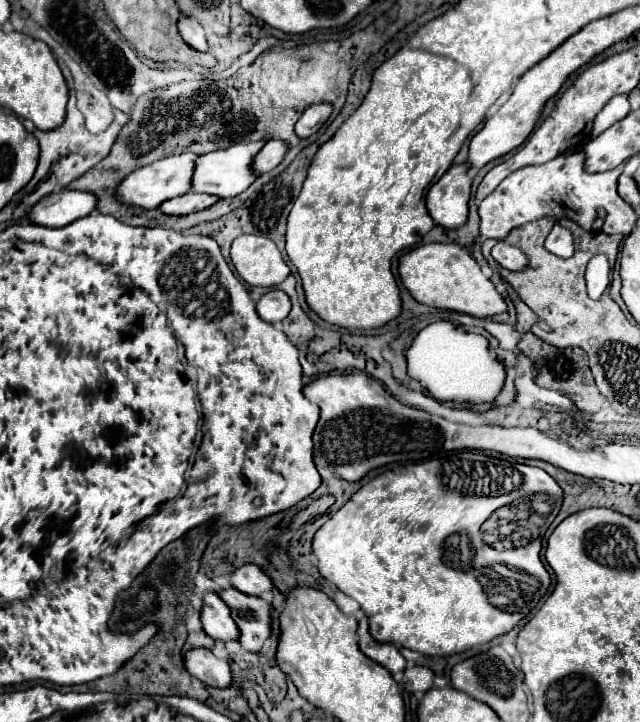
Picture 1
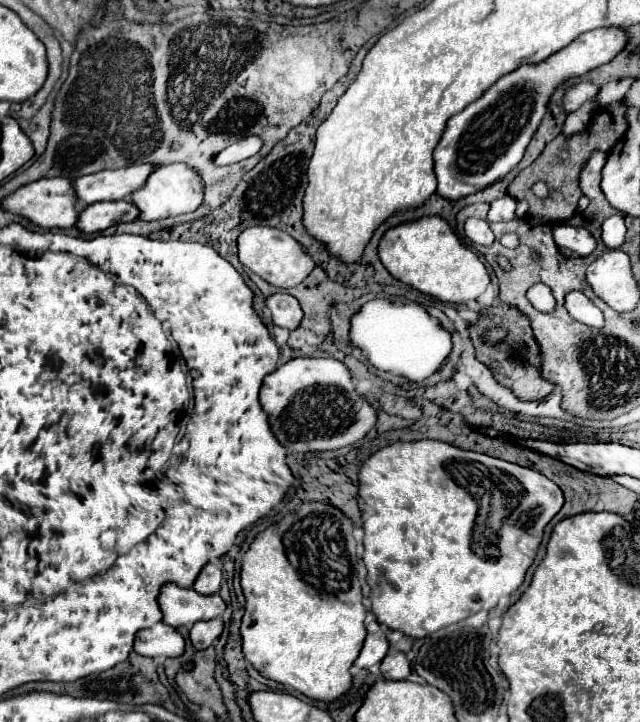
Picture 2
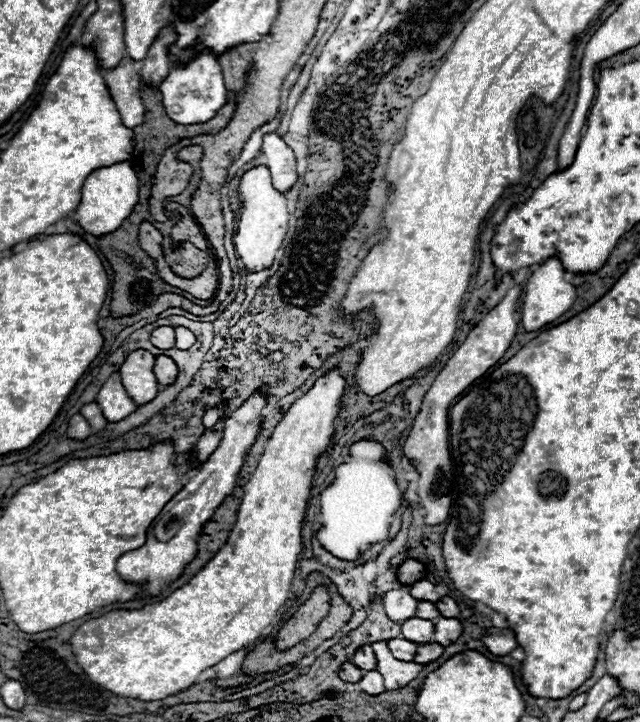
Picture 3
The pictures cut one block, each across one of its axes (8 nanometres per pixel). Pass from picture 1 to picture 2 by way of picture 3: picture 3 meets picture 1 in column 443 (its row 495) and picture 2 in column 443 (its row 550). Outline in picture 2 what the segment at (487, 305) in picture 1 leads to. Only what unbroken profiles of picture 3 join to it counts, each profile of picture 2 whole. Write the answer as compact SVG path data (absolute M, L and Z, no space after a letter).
M422 216L402 222L384 232L378 244L378 256L386 270L400 282L440 298L442 302L460 304L476 300L490 284L490 274L480 258L466 248L440 216Z

